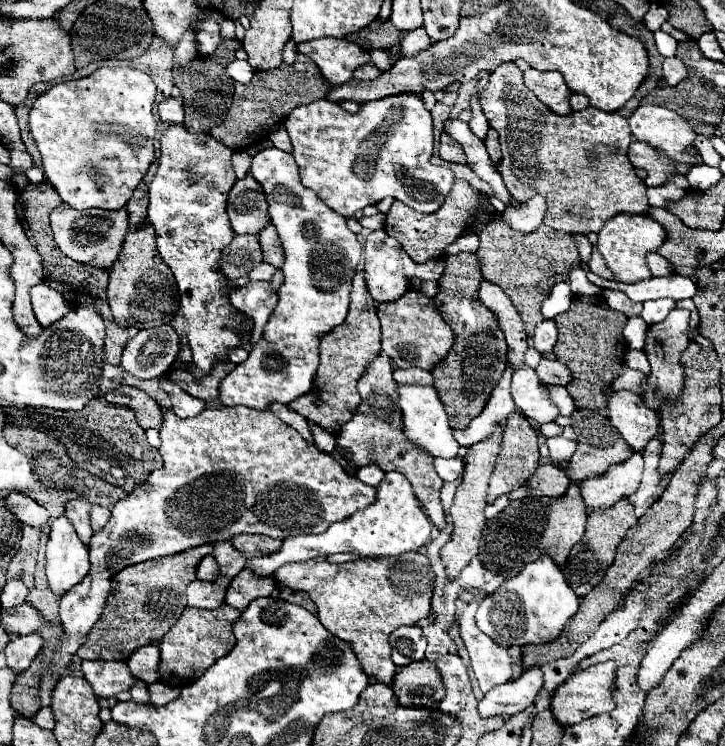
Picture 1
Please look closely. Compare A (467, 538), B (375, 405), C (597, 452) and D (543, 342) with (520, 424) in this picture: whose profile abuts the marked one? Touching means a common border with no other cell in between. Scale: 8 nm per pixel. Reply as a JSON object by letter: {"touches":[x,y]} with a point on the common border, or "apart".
{"A":{"touches":[495,464]},"B":"apart","C":"apart","D":"apart"}

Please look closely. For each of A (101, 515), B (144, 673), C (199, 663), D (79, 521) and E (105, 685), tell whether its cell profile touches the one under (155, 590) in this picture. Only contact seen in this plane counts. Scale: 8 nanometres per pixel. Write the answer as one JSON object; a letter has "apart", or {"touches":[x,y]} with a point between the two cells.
{"A":"apart","B":{"touches":[141,647]},"C":{"touches":[172,625]},"D":"apart","E":{"touches":[104,659]}}

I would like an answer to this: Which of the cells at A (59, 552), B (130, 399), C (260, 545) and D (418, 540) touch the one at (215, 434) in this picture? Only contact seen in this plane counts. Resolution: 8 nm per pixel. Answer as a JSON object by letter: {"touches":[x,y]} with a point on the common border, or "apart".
{"A":{"touches":[84,577]},"B":{"touches":[162,421]},"C":{"touches":[257,534]},"D":{"touches":[334,521]}}

